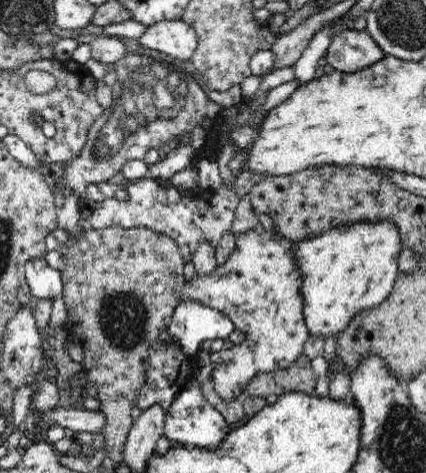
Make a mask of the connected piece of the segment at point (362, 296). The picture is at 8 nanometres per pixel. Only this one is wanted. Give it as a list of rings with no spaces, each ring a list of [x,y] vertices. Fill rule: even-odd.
[[[388,221],[354,224],[291,246],[291,257],[299,272],[302,314],[309,336],[325,339],[346,330],[358,312],[384,302],[399,278],[397,260],[403,248],[398,229]]]

